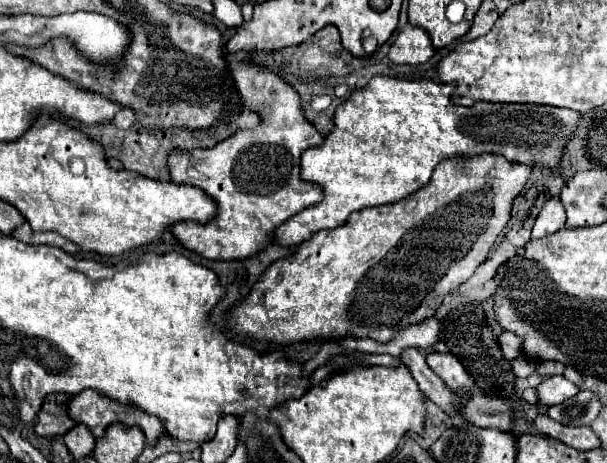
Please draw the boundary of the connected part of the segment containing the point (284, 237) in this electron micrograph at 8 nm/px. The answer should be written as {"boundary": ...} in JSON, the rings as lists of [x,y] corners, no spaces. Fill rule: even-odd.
{"boundary":[[[374,76],[364,88],[350,94],[334,112],[334,128],[324,138],[322,146],[312,146],[302,152],[302,180],[318,184],[324,192],[324,200],[316,206],[302,210],[284,224],[280,224],[272,240],[280,246],[296,246],[308,240],[320,228],[342,226],[348,216],[360,208],[392,204],[404,196],[426,186],[432,170],[444,158],[454,156],[478,156],[478,154],[502,154],[510,162],[520,164],[544,164],[556,168],[562,158],[562,150],[582,122],[582,114],[570,112],[568,108],[540,106],[540,104],[490,104],[478,102],[470,108],[452,104],[456,83],[444,83],[431,79],[400,80],[392,76]]]}

